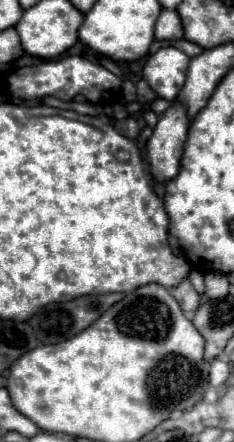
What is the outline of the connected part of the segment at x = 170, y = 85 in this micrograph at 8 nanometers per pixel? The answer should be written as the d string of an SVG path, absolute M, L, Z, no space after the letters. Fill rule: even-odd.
M166 46L148 56L142 76L160 98L172 102L184 86L188 64L190 58L182 50Z

